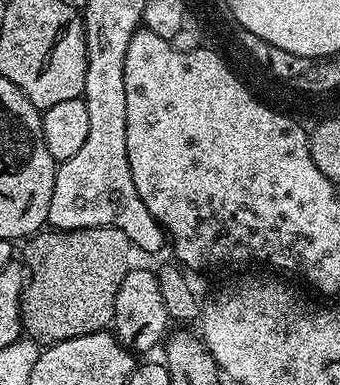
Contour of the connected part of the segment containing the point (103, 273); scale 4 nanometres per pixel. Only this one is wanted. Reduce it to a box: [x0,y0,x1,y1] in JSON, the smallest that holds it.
[22,227,132,345]

